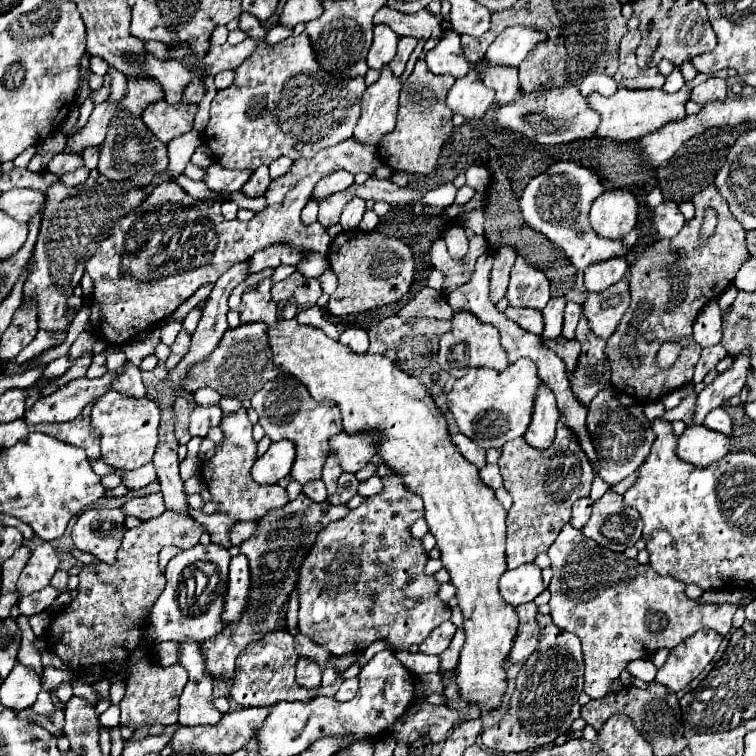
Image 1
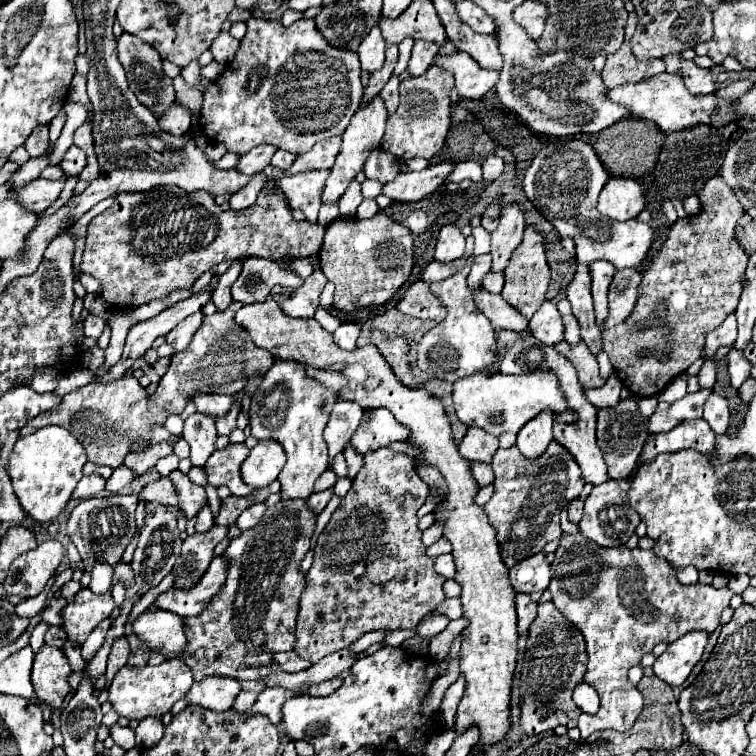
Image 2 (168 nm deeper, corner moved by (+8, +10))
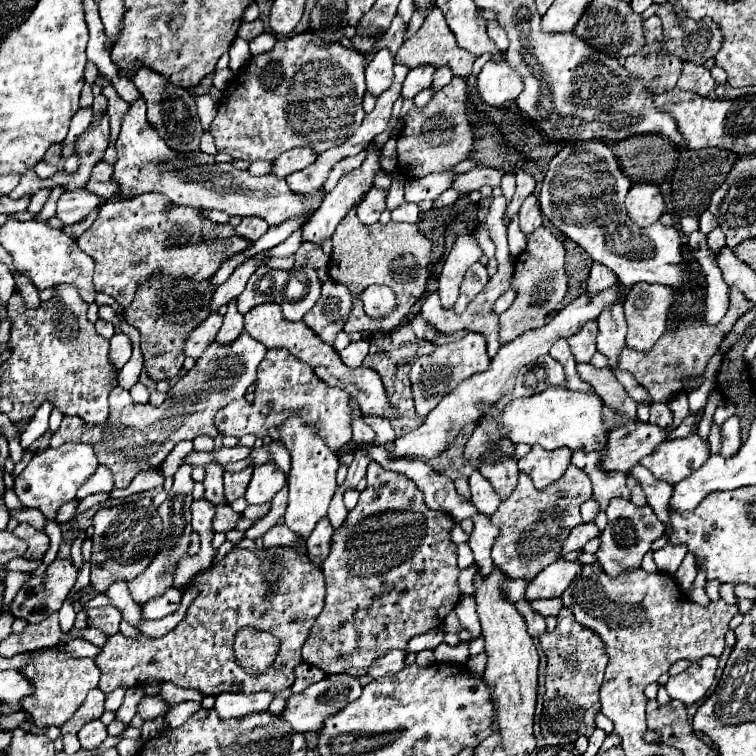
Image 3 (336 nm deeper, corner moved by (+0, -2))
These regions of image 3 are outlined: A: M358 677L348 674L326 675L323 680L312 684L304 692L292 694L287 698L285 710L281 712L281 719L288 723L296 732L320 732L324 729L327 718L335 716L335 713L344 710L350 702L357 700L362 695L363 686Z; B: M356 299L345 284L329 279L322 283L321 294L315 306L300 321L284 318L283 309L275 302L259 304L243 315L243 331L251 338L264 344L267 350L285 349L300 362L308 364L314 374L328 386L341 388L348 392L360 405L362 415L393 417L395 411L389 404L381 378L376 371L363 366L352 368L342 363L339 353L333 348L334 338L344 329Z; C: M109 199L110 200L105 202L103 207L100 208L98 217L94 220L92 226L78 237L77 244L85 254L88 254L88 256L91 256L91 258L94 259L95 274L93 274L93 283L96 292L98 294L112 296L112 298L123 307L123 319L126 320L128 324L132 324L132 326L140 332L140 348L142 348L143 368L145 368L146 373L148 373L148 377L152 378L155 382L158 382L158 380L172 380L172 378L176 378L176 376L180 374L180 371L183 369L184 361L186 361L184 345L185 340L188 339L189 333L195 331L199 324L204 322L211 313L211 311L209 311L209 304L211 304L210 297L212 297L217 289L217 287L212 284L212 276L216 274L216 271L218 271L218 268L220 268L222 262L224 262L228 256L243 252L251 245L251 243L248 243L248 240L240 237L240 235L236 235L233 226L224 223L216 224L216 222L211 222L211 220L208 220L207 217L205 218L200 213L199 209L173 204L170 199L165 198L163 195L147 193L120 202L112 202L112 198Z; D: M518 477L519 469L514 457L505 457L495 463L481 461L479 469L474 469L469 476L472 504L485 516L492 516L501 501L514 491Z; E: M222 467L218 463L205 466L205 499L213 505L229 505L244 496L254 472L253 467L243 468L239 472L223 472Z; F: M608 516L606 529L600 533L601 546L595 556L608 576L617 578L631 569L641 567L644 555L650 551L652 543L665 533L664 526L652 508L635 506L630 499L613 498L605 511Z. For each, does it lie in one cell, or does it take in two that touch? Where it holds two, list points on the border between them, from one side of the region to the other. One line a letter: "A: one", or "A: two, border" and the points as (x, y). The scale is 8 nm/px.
A: one
B: two, border (302, 321), (324, 342), (332, 346)
C: two, border (210, 279), (195, 282), (158, 271), (138, 285), (133, 298), (123, 308)
D: two, border (479, 469), (491, 485), (501, 500)
E: two, border (223, 472), (223, 491), (225, 498), (229, 502)
F: one

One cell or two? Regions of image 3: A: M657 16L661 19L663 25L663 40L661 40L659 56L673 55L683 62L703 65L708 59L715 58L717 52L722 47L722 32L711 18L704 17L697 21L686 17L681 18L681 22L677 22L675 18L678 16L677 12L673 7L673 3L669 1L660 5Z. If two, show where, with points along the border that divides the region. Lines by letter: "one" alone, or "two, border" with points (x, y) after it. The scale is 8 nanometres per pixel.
A: one

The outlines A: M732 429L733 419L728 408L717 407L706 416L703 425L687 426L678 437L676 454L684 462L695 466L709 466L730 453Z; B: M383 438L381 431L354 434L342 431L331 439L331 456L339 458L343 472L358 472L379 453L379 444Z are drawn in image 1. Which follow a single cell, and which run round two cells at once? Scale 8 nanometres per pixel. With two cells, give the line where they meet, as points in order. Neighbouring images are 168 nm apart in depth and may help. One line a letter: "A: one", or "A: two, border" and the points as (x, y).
A: two, border (702, 425), (710, 427), (715, 431), (720, 431), (728, 437)
B: one

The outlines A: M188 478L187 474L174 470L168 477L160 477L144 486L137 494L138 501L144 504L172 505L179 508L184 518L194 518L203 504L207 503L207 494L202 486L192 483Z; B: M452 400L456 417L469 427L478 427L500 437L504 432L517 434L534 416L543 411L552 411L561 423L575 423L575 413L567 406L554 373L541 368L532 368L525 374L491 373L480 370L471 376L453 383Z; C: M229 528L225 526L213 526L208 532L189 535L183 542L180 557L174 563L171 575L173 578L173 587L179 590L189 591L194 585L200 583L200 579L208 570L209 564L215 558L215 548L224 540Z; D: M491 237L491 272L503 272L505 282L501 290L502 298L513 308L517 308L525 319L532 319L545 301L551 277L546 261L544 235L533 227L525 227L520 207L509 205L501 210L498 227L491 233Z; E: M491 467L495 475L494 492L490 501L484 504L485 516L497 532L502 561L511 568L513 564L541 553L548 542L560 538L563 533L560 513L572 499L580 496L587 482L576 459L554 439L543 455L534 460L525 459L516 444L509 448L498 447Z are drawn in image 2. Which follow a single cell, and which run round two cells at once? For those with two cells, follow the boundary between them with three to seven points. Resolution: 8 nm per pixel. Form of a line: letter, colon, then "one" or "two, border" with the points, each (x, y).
A: two, border (167, 477), (173, 486), (179, 507)
B: one
C: one
D: two, border (525, 227), (521, 240), (511, 252), (503, 271)
E: one

